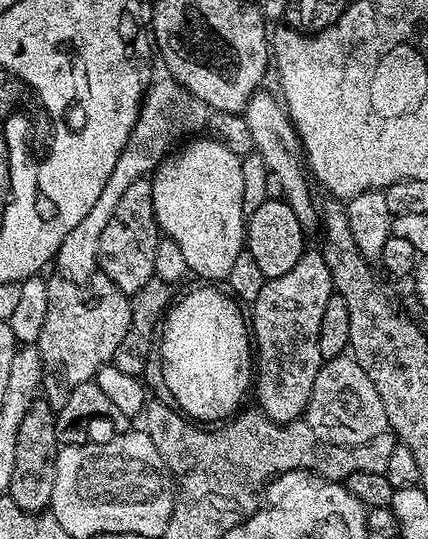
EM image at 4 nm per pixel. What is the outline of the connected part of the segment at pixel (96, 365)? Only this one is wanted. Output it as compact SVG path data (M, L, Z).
M59 275L47 278L50 304L46 306L46 324L35 348L40 351L44 368L43 400L51 409L58 410L70 399L70 391L78 383L93 380L103 365L111 362L118 343L122 343L130 327L132 302L110 279L103 275L91 277L84 285Z

